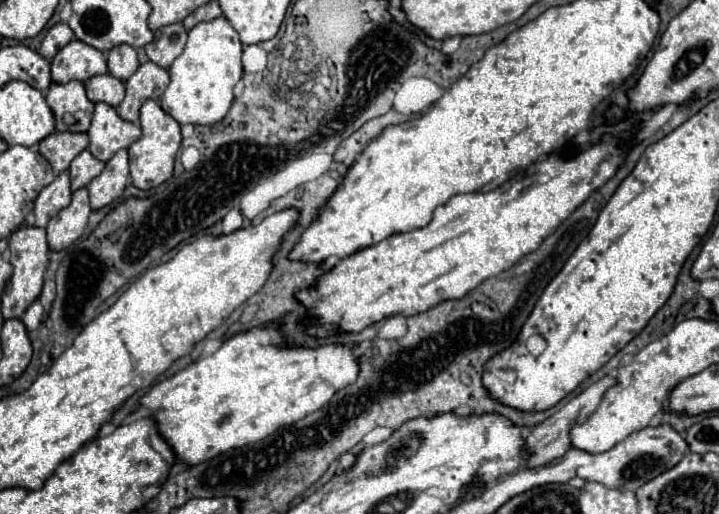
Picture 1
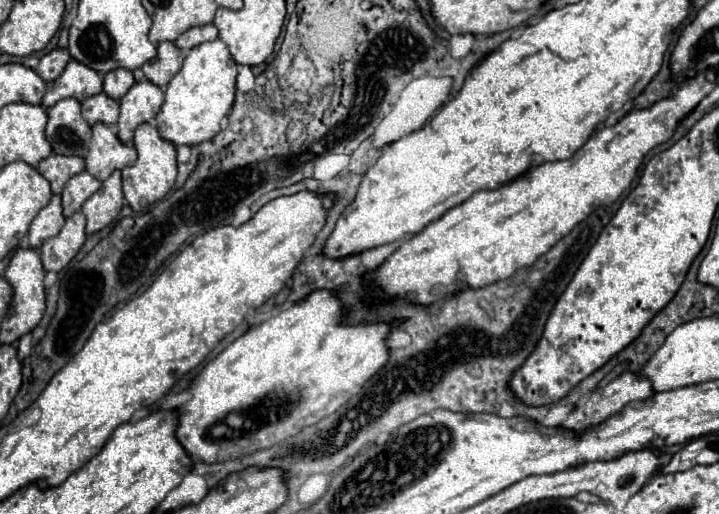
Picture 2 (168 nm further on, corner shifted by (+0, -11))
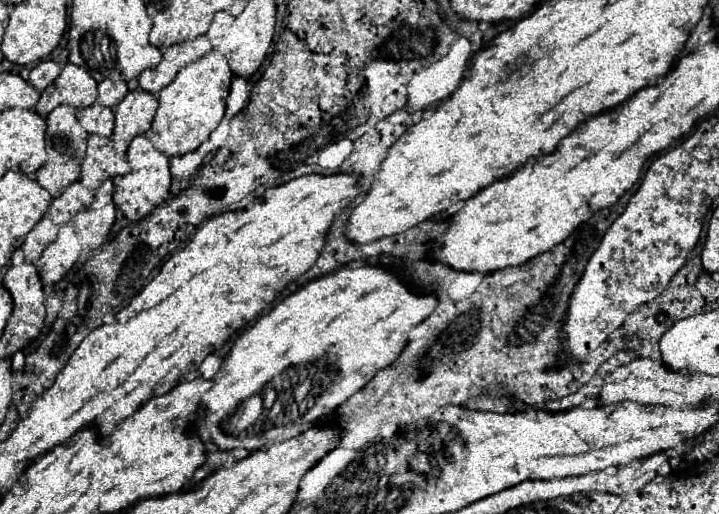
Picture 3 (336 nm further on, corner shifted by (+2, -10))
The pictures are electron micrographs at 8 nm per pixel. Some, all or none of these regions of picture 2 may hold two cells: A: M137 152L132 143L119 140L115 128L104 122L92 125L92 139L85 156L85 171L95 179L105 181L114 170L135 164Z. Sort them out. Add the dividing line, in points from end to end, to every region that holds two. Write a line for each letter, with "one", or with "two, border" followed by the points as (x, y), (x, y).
A: one

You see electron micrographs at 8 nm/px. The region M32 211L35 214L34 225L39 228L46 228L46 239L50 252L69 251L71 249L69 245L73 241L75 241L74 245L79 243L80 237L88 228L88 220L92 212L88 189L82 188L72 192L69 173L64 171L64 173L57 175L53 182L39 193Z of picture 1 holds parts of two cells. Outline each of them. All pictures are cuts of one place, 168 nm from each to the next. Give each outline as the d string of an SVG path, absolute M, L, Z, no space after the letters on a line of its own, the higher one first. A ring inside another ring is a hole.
M64 171L64 173L57 175L53 182L45 187L35 199L34 208L32 209L35 214L34 225L39 228L46 228L51 217L65 209L71 199L69 173Z
M88 189L72 192L69 205L47 222L46 239L50 252L69 251L69 245L73 241L74 245L79 243L80 237L88 228L91 212Z

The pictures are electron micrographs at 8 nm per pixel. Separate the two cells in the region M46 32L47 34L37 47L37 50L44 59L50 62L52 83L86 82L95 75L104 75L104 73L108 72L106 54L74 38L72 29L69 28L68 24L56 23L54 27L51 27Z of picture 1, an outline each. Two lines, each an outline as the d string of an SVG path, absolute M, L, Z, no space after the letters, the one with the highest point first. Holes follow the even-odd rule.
M56 23L54 27L51 27L47 34L43 38L42 42L37 47L40 55L51 62L54 60L57 52L63 49L65 45L68 45L70 41L74 40L74 34L69 25L65 23Z
M74 38L50 62L52 83L86 82L108 72L106 54Z

